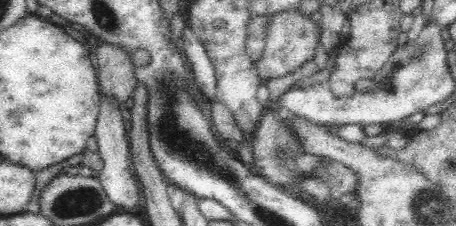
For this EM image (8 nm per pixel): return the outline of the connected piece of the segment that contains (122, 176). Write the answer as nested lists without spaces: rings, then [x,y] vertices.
[[[102,96],[99,102],[99,117],[95,126],[95,137],[97,138],[98,152],[104,161],[104,168],[96,174],[97,179],[102,183],[104,192],[114,206],[132,208],[140,202],[138,192],[138,179],[134,175],[131,166],[130,145],[128,131],[124,127],[124,118],[120,111],[120,105],[116,96]]]

